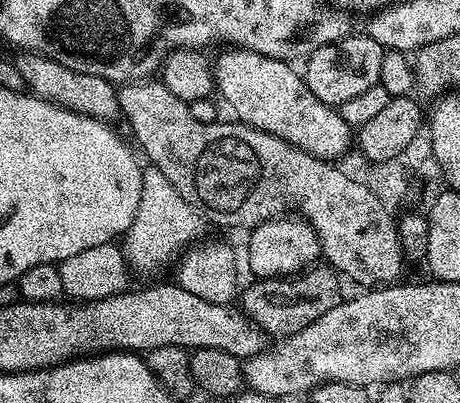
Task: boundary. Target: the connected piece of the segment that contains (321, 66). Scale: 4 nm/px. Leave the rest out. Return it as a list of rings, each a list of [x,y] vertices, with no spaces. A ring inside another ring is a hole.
[[[348,36],[340,42],[317,48],[306,59],[305,81],[309,92],[313,92],[313,96],[317,96],[317,100],[321,100],[326,106],[337,108],[345,100],[365,92],[365,88],[379,85],[384,49],[369,37],[355,37]]]

